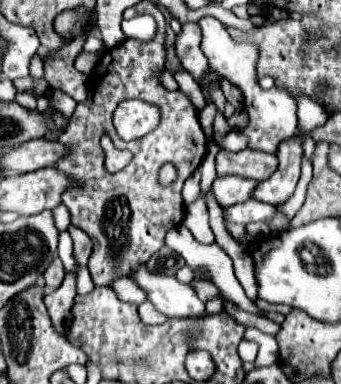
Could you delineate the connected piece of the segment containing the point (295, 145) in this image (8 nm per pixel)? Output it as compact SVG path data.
M282 141L278 145L278 169L276 173L262 181L262 185L254 191L254 199L260 199L264 203L270 203L274 207L284 205L298 183L300 177L300 159L302 159L302 145L298 141Z

